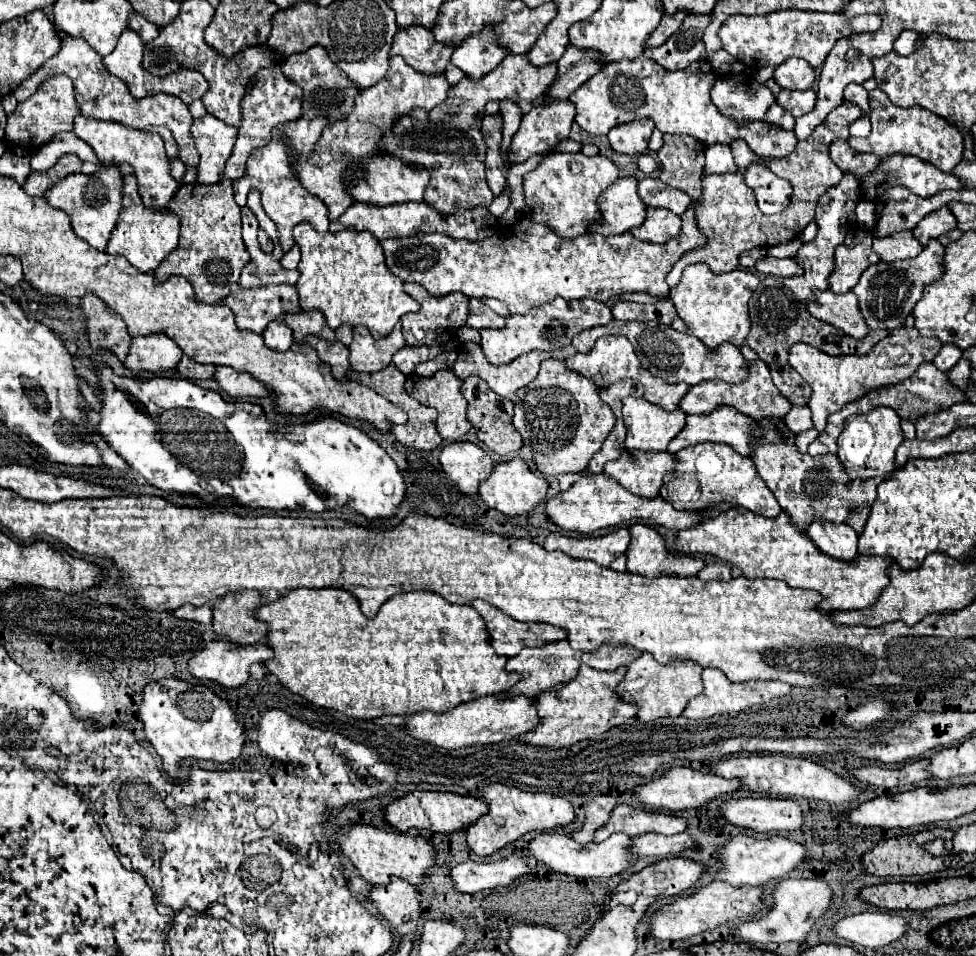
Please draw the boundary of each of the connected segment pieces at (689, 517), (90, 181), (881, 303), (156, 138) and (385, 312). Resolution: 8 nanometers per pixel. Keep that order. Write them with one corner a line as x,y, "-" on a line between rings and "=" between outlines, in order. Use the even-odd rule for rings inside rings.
605,472
593,474
593,476
581,476
567,492
559,492
547,502
547,514
549,518
559,524
565,530
581,532
581,534
591,534
599,528
607,526
617,526
625,524
629,520
649,520
655,524
661,524
671,530
685,530
695,524
703,522
703,512
685,512
685,510
675,510
665,498
657,496
653,500
645,500
641,496
633,496
625,492
615,480
609,480
=
99,166
95,174
69,174
49,188
45,198
51,206
61,208
71,216
71,226
81,240
103,250
123,208
123,174
115,166
=
929,240
929,244
923,248
923,252
917,258
907,258
907,260
895,260
895,262
879,262
869,266
863,276
857,282
857,288
853,292
859,296
859,306
865,322
869,328
883,328
883,330
893,330
903,326
905,318
911,314
913,306
921,298
921,292
925,284
931,284
941,276
943,268
943,256
945,256
945,246
939,240
=
81,114
75,118
75,134
95,150
101,164
105,164
105,162
107,164
125,162
125,164
133,166
145,206
163,208
173,198
173,192
177,192
179,184
171,176
169,158
165,154
163,138
159,134
135,130
135,128
129,128
129,126
123,126
123,124
117,124
117,122
93,120
93,118
87,118
87,116
81,116
=
309,222
293,228
293,238
301,248
299,262
299,304
303,310
321,310
329,328
341,324
367,326
373,338
387,336
399,318
407,312
417,312
419,304
403,290
403,280
391,276
379,240
371,232
345,228
341,232
317,232

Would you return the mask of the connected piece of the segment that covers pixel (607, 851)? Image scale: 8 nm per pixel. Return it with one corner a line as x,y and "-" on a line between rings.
551,830
551,832
539,832
533,840
529,840
527,852
535,860
547,864
551,870
561,874
569,874
577,878
599,878
599,876
607,878
625,870
627,866
635,862
635,856
629,856
629,852
625,852
627,844
629,844
629,838
625,834
611,834
607,840
599,844
579,844
565,834

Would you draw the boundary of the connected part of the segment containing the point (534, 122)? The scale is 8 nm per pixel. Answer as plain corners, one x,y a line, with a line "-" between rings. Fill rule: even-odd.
543,100
535,102
533,108
523,116
517,134
511,144
511,164
525,162
529,156
537,152
549,152
555,144
565,140
571,132
571,124
575,120
575,108
569,100

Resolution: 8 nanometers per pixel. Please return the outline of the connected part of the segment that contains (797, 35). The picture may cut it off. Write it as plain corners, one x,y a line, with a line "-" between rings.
781,10
765,16
745,16
745,14
729,16
729,20
725,20
725,24
719,28
719,38
723,42
723,48
749,68
779,66
791,56
803,58
815,68
825,62
837,38
857,32
873,32
877,28
881,28
881,18
877,14
861,14
855,18
847,18
841,12
829,14
829,12

